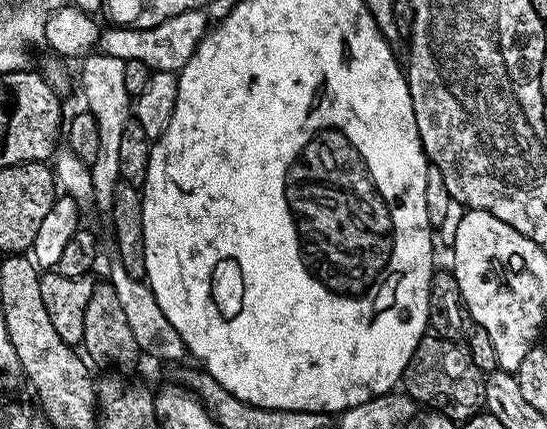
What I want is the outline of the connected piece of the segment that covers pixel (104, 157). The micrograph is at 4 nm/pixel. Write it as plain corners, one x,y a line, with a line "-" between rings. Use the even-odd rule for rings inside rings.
92,52
80,63
80,86
84,89
83,105
98,120
98,157
90,164
92,172
92,198
96,206
104,212
111,211
114,192
120,183
118,172
118,144
122,141
122,131
134,110
134,98
126,92
126,68
118,56
103,52

